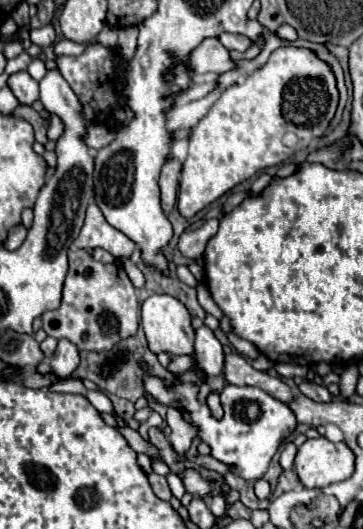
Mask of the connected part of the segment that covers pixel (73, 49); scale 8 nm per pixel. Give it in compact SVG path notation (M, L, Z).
M59 40L59 42L55 42L53 44L53 50L55 50L55 56L59 58L59 56L79 56L83 50L85 50L85 46L83 44L75 44L75 42L71 42L71 40Z

